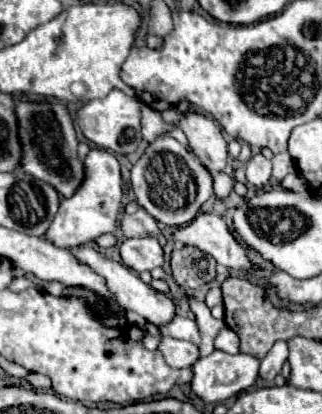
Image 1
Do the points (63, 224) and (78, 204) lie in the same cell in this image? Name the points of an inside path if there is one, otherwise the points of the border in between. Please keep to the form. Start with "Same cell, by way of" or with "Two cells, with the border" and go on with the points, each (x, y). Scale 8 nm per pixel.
Same cell, by way of (70, 214)

